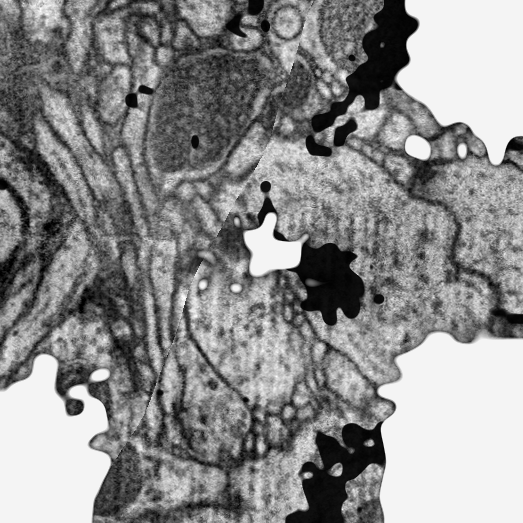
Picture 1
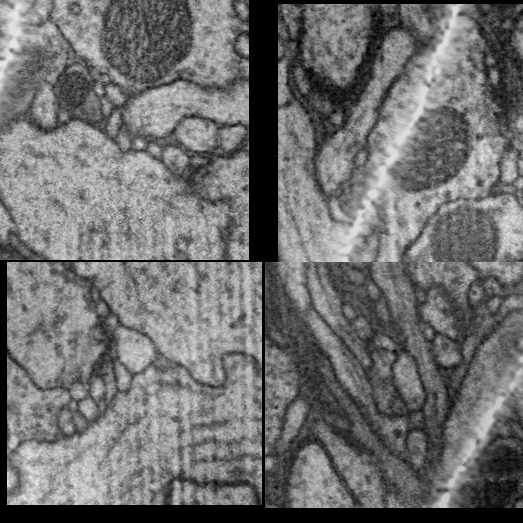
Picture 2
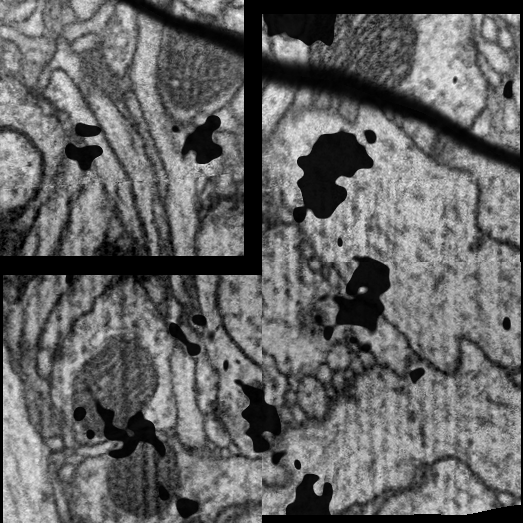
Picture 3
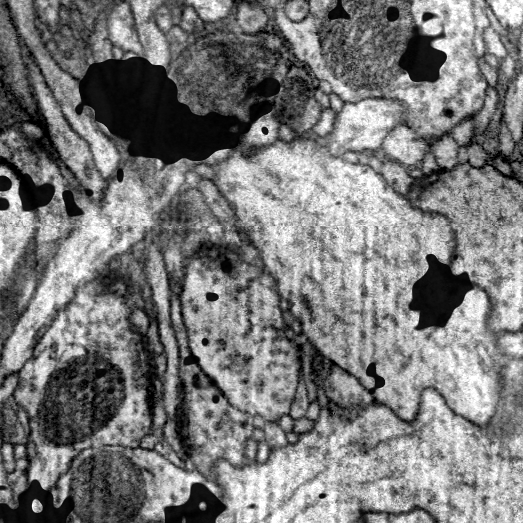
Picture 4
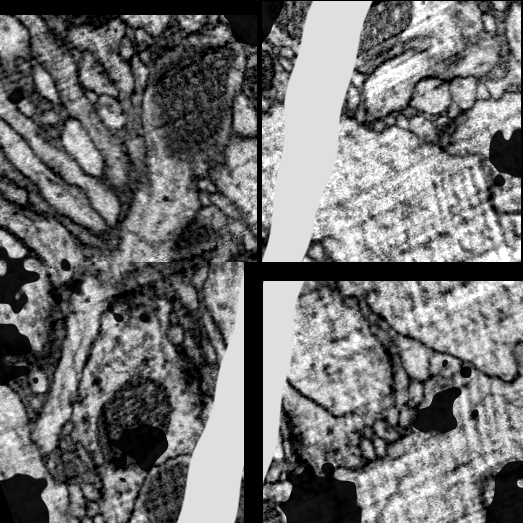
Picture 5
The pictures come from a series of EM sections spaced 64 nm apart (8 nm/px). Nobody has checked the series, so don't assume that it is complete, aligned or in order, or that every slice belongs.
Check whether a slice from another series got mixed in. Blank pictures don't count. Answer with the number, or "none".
none

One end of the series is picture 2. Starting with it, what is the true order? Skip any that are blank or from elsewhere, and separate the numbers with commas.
2, 5, 4, 1, 3

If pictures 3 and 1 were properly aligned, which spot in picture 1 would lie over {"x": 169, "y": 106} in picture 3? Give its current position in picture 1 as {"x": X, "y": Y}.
{"x": 156, "y": 168}

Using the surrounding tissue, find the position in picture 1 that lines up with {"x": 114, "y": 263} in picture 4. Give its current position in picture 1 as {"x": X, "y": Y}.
{"x": 103, "y": 276}

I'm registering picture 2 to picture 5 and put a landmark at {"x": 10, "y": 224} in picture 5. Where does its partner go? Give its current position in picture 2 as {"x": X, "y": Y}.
{"x": 327, "y": 442}

